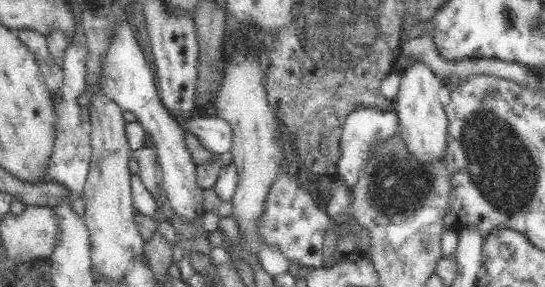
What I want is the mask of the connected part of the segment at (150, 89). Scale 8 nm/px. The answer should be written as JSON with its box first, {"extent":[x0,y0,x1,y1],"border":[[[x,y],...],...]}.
{"extent":[103,21,202,219],"border":[[[124,21],[122,27],[118,29],[108,52],[103,88],[123,110],[133,111],[145,127],[146,132],[153,135],[163,171],[161,173],[163,186],[168,194],[173,213],[183,216],[184,219],[193,219],[202,214],[200,188],[194,182],[195,163],[186,149],[184,131],[176,124],[177,118],[169,113],[161,100],[153,75],[154,69],[150,58],[146,57],[146,53],[136,41],[129,23]]]}

